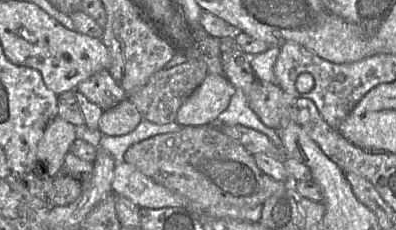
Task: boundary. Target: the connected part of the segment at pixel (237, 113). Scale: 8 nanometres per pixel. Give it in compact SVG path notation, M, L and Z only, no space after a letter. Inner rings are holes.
M239 89L234 90L228 107L214 122L207 125L213 125L218 128L225 125L242 125L249 127L268 136L272 143L279 149L284 149L279 131L268 127L260 120L258 115L248 105L244 93Z

